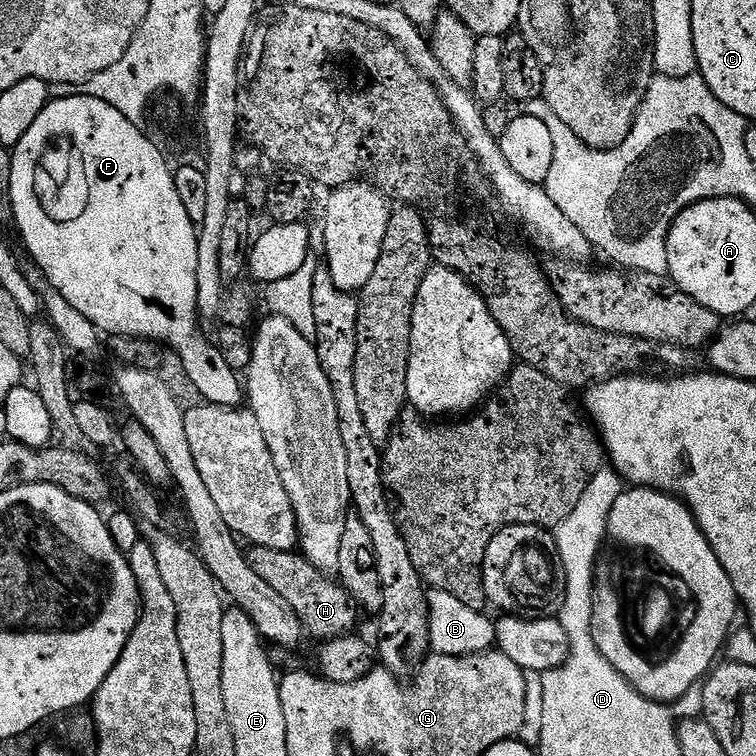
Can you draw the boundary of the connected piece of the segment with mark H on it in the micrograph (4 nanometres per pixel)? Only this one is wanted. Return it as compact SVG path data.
M253 547L251 551L247 553L247 557L254 574L264 579L266 586L274 586L274 590L278 590L278 594L286 598L309 637L317 636L318 641L325 642L355 629L352 627L356 624L358 608L343 583L337 582L331 575L319 572L299 551L283 552L258 547Z

